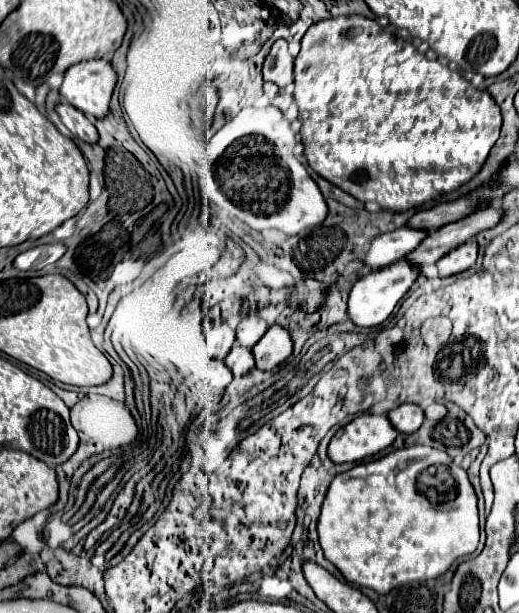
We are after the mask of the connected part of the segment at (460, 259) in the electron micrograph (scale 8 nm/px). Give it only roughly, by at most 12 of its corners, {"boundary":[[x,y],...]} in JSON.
{"boundary":[[471,239],[437,261],[439,277],[467,271],[477,259]]}

